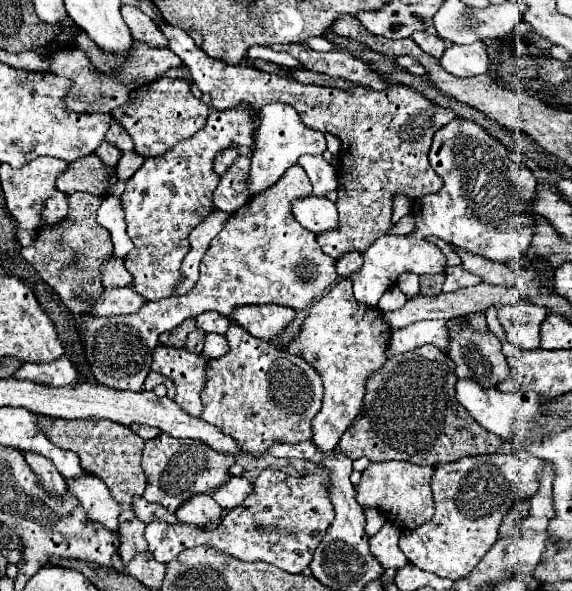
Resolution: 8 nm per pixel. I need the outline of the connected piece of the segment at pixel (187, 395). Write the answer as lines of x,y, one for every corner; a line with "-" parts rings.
157,347
153,353
151,371
165,373
175,383
175,403
183,407
193,417
199,417
203,411
199,393
205,383
205,369
209,359
187,349
175,347

